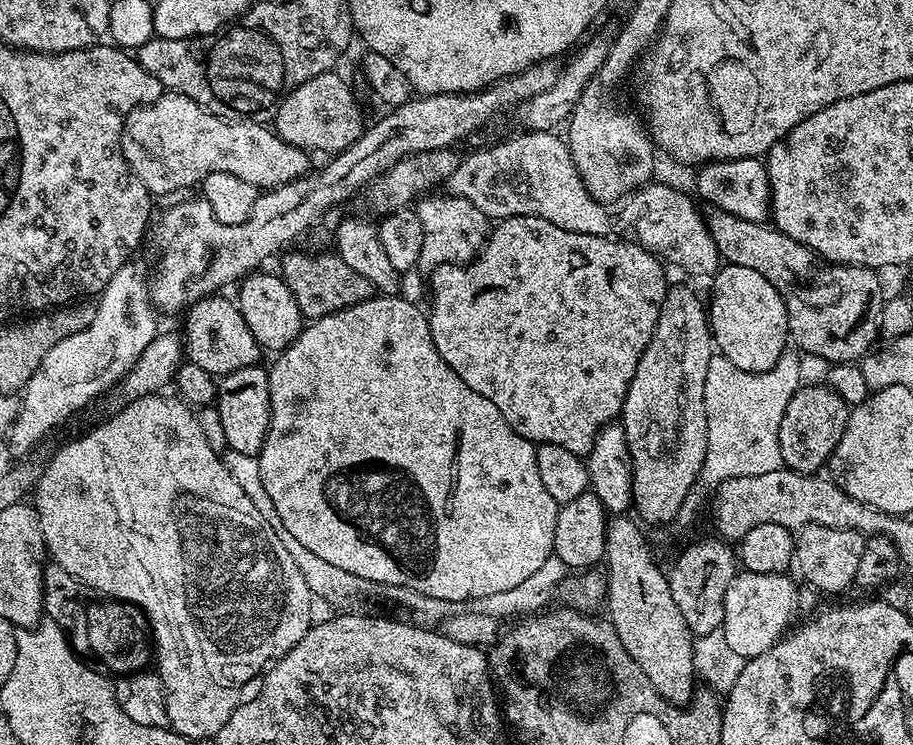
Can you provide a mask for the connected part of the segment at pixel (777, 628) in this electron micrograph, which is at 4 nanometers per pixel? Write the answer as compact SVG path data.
M737 571L724 595L722 631L726 643L738 654L746 658L762 654L785 635L786 629L793 623L792 611L796 608L796 584L790 577L788 574Z

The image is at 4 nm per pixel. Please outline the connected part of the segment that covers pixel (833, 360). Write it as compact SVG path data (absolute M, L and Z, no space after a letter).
M712 208L706 223L724 264L758 270L778 290L786 306L788 335L801 353L828 360L829 365L856 362L869 354L881 335L880 315L886 301L884 288L876 277L879 275L873 269L818 262L807 248L768 222L750 222Z

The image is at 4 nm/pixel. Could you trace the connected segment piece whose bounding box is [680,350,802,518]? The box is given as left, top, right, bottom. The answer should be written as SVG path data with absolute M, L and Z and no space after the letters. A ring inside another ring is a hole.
M785 350L778 362L774 366L770 366L768 372L747 372L746 370L738 370L738 366L734 366L734 362L730 362L730 358L713 354L710 358L710 366L706 366L706 386L704 387L704 405L706 406L706 458L704 465L700 471L700 479L697 484L690 490L690 494L686 494L686 500L682 502L680 507L680 516L692 516L700 507L705 507L706 496L704 500L703 484L712 484L711 486L719 486L722 481L729 480L730 478L750 478L750 474L770 474L770 470L778 470L784 467L784 459L782 458L782 450L778 446L778 426L782 424L782 414L786 414L786 405L789 404L790 398L794 398L796 391L802 387L802 379L800 380L800 359L801 353L796 350Z

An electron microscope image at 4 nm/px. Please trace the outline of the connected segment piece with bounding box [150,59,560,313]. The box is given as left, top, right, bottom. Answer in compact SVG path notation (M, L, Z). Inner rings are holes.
M555 59L543 60L541 64L531 64L530 67L524 72L519 72L513 76L505 76L503 80L497 80L495 84L489 84L487 88L481 88L479 90L473 90L463 94L458 92L447 92L446 94L438 94L437 96L421 95L419 98L408 99L402 106L398 106L397 108L385 111L386 114L381 118L381 120L376 120L373 122L373 124L371 121L371 123L365 127L364 133L359 136L359 138L356 139L356 141L354 141L350 147L342 152L335 153L335 155L329 159L332 161L330 161L329 164L325 166L325 168L320 168L317 170L317 172L316 169L310 170L307 175L298 180L295 180L294 182L284 184L280 188L273 188L271 190L265 191L263 194L257 195L254 206L252 207L252 215L249 216L247 220L242 221L240 224L227 224L226 222L218 222L218 218L214 218L214 210L210 210L210 202L206 202L203 198L196 198L196 200L184 200L181 202L181 204L176 204L173 206L173 208L166 209L165 212L161 214L160 221L158 221L158 216L158 219L154 224L154 232L156 228L156 248L161 252L161 256L160 261L158 261L156 264L156 273L154 273L153 276L151 273L150 276L150 295L153 305L155 305L155 307L159 309L161 313L176 312L180 307L183 309L185 306L191 306L195 304L196 301L204 299L205 296L211 296L213 294L219 293L221 290L224 290L224 287L226 287L227 284L233 283L232 285L235 285L241 278L257 271L257 269L259 269L261 266L264 266L264 263L266 263L267 260L270 259L276 251L279 253L281 250L295 245L292 243L294 243L295 240L298 239L299 236L307 230L307 228L314 227L315 224L318 223L319 220L322 219L323 216L331 210L331 208L336 208L339 206L339 204L346 203L347 200L350 199L356 191L359 193L361 190L366 189L372 180L378 178L378 176L382 175L384 172L390 171L394 164L398 163L400 159L404 159L408 155L416 155L420 151L430 151L436 150L438 148L451 148L453 146L459 145L459 140L464 140L467 138L467 136L472 136L475 134L475 132L482 131L483 128L486 127L487 124L495 118L496 112L504 112L507 110L507 108L510 108L510 110L515 109L517 105L520 105L525 100L528 100L532 96L538 95L548 90L548 88L554 84L555 80L559 76L560 68L556 63L557 61Z

